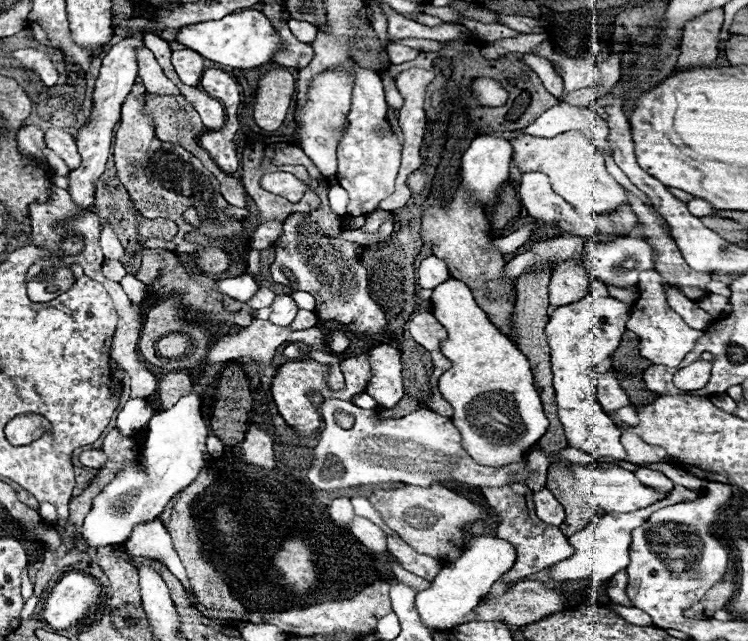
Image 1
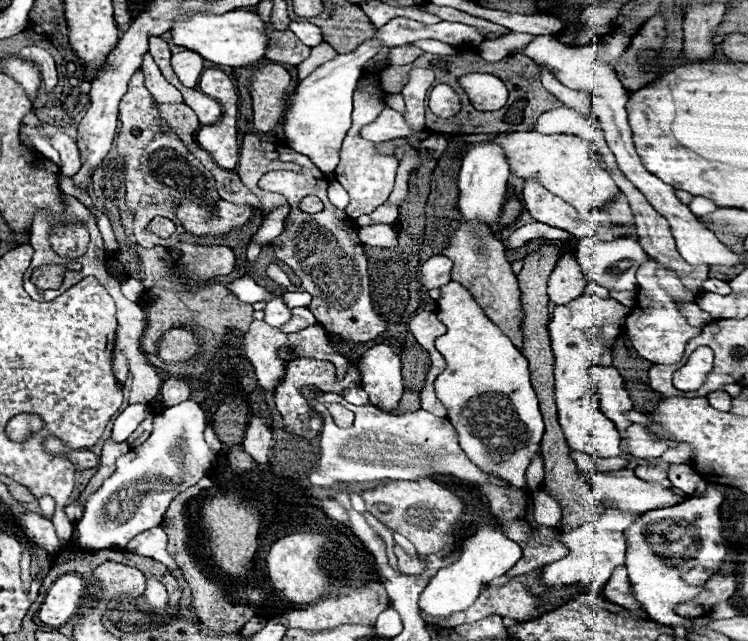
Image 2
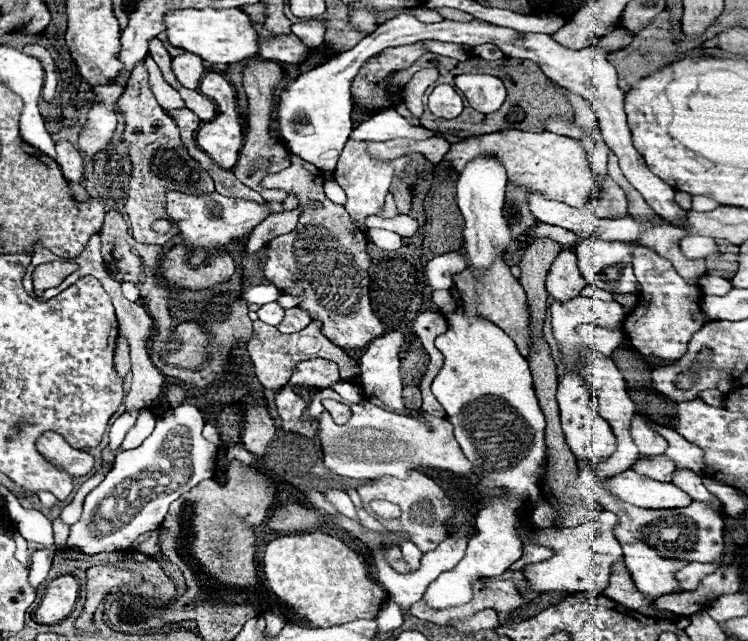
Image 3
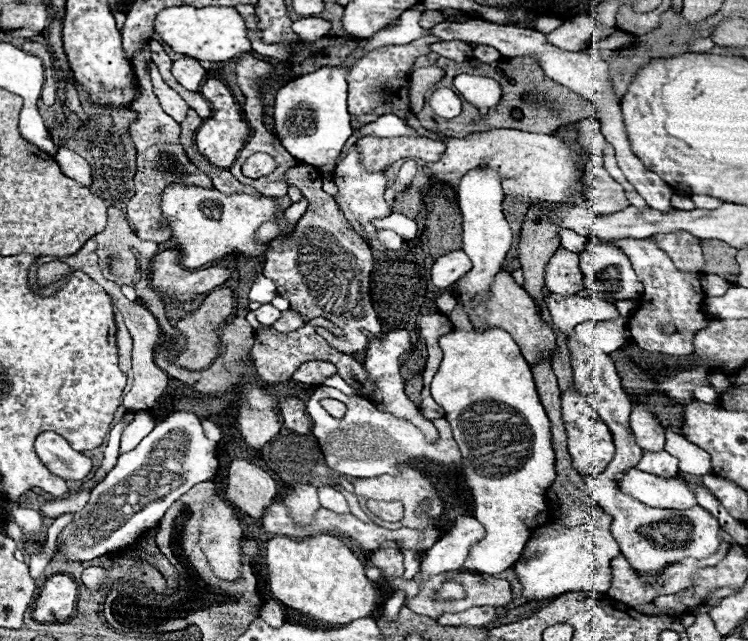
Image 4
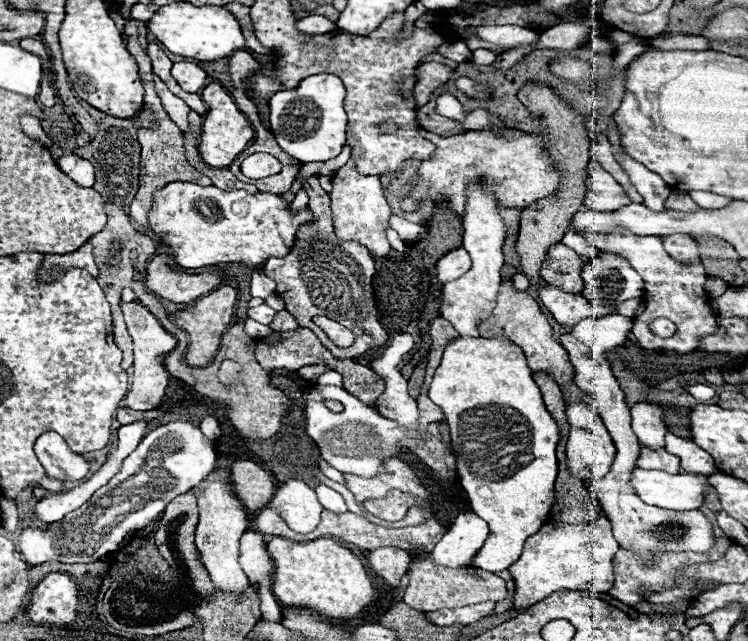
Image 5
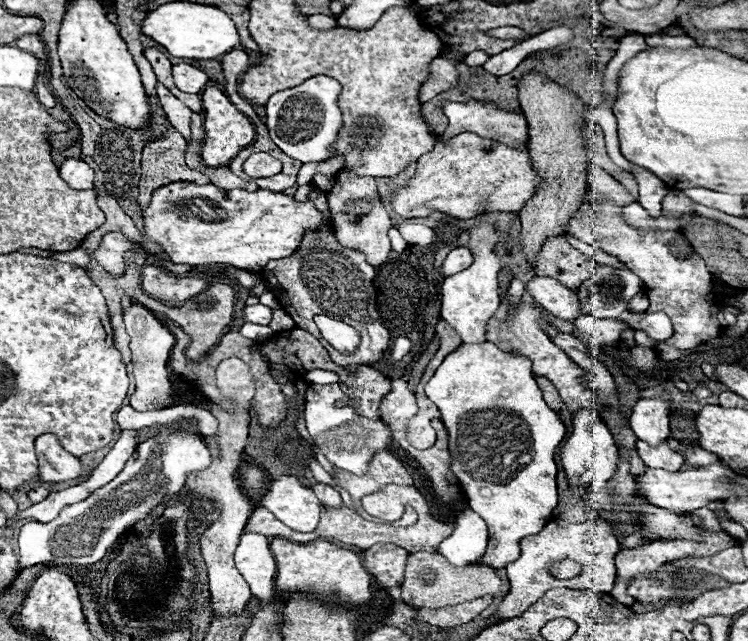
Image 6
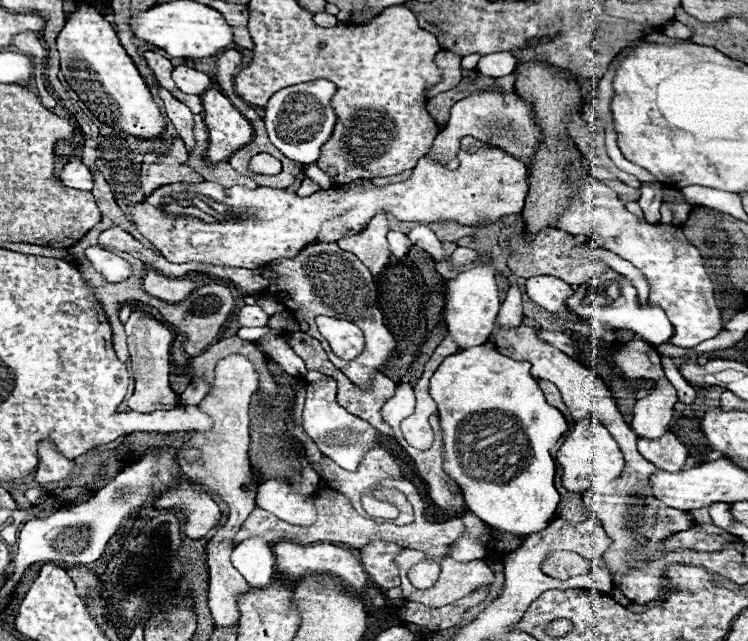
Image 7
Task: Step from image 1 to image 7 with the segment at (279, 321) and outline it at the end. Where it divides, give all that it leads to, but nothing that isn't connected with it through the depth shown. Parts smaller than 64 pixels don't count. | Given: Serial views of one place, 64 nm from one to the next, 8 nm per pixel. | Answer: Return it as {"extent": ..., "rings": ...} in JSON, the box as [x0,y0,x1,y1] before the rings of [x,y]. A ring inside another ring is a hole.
{"extent":[238,306,268,328],"rings":[[[244,306],[238,312],[238,324],[242,328],[254,328],[254,326],[266,326],[268,324],[268,314],[260,306]]]}

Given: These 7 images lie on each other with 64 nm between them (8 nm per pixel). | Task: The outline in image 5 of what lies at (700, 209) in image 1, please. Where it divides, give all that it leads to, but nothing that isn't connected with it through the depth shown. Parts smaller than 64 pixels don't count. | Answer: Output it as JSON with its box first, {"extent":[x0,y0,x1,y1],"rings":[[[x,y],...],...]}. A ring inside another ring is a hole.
{"extent":[690,190,732,210],"rings":[[[692,190],[690,198],[708,210],[718,210],[718,208],[726,208],[728,204],[732,204],[732,198],[720,196],[720,194],[712,194],[712,192],[704,192],[704,190]]]}

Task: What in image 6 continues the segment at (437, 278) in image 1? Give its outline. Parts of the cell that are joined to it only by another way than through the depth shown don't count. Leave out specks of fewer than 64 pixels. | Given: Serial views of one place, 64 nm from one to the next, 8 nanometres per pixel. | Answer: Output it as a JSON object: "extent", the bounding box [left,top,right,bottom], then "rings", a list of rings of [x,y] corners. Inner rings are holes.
{"extent":[442,246,472,276],"rings":[[[460,246],[460,248],[454,248],[448,256],[446,256],[446,260],[444,260],[444,264],[442,264],[442,274],[444,276],[452,276],[452,274],[458,274],[458,272],[462,272],[462,270],[466,270],[470,264],[472,264],[472,252],[468,250],[468,248],[464,248],[464,246]]]}

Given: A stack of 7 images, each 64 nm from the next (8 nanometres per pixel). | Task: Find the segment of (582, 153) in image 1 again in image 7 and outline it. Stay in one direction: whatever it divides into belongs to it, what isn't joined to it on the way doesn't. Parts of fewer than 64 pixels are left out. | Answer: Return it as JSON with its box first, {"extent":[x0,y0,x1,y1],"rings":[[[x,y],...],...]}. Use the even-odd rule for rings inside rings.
{"extent":[130,138,528,268],"rings":[[[462,138],[460,152],[458,152],[458,162],[460,166],[456,170],[448,170],[446,166],[434,164],[428,156],[420,158],[412,178],[406,182],[398,184],[388,184],[388,186],[374,186],[372,182],[364,180],[362,184],[356,184],[352,188],[328,188],[314,192],[312,196],[300,198],[296,192],[286,192],[278,188],[266,188],[258,186],[254,190],[246,186],[234,186],[234,188],[224,188],[216,182],[198,182],[198,184],[188,184],[188,182],[176,182],[176,184],[166,184],[154,190],[144,202],[130,204],[130,220],[138,228],[138,232],[152,242],[152,246],[170,262],[174,264],[184,264],[184,262],[204,262],[204,264],[214,264],[214,266],[234,266],[234,268],[262,268],[272,260],[278,258],[290,258],[298,256],[302,248],[314,242],[338,242],[346,236],[346,232],[358,234],[362,232],[370,218],[376,214],[392,214],[400,222],[442,222],[442,220],[452,220],[462,226],[486,226],[496,222],[502,216],[510,214],[520,214],[524,208],[524,198],[528,194],[528,168],[512,158],[510,154],[502,152],[500,148],[494,148],[490,144],[482,144],[474,138]],[[202,190],[212,190],[212,200],[220,204],[232,204],[236,206],[236,222],[216,222],[208,224],[198,218],[186,218],[186,216],[168,216],[164,212],[164,198],[170,194],[202,194]]]}

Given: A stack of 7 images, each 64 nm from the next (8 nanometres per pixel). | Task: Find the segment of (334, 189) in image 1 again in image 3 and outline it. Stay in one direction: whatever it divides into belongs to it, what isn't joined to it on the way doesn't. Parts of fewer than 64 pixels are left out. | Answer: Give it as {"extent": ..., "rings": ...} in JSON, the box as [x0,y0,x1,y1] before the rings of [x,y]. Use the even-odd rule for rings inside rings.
{"extent":[324,180,346,204],"rings":[[[328,180],[326,184],[324,184],[324,192],[326,192],[326,196],[332,200],[332,202],[336,202],[336,204],[346,204],[346,194],[342,192],[342,188],[338,186],[338,184],[334,184],[334,180]]]}

